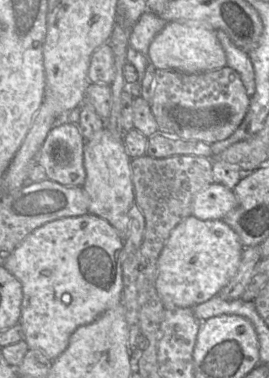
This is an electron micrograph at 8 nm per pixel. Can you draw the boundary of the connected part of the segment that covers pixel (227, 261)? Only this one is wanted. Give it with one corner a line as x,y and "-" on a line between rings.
192,215
170,233
157,261
156,289
164,309
192,308
218,293
237,273
242,245
237,233
221,220
200,220

